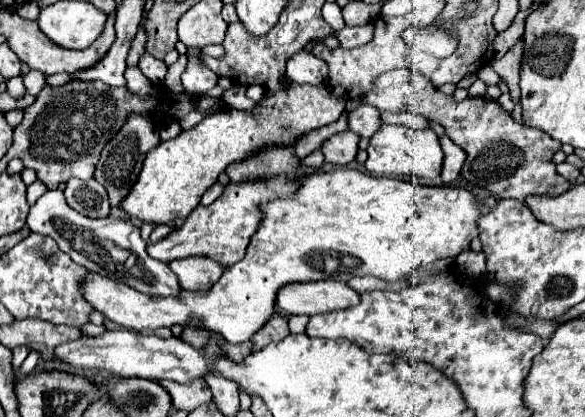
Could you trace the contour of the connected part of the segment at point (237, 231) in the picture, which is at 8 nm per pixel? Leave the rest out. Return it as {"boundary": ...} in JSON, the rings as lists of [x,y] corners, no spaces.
{"boundary":[[[279,176],[263,178],[257,182],[229,184],[211,206],[197,206],[181,228],[169,232],[163,240],[149,244],[147,254],[163,264],[189,256],[205,256],[219,262],[223,268],[229,268],[231,264],[239,262],[245,256],[245,248],[261,220],[259,204],[275,198],[293,196],[297,186],[299,182],[289,182],[287,178],[279,178]]]}

